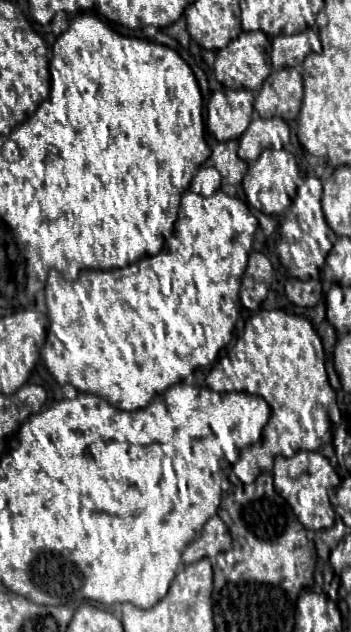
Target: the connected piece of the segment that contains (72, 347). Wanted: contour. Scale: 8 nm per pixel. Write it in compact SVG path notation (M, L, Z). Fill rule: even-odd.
M184 191L176 233L166 241L164 249L152 257L144 257L128 267L112 271L84 271L68 293L68 283L58 271L48 273L46 307L48 307L48 337L40 355L60 385L74 385L78 391L88 391L104 397L118 409L134 411L146 407L156 395L170 385L184 381L194 369L216 361L220 349L230 343L235 323L240 317L238 289L246 271L248 253L252 249L256 217L248 205L236 197L216 191L212 197L202 197ZM182 239L194 239L194 271L184 255ZM200 295L220 295L220 299L200 299Z

